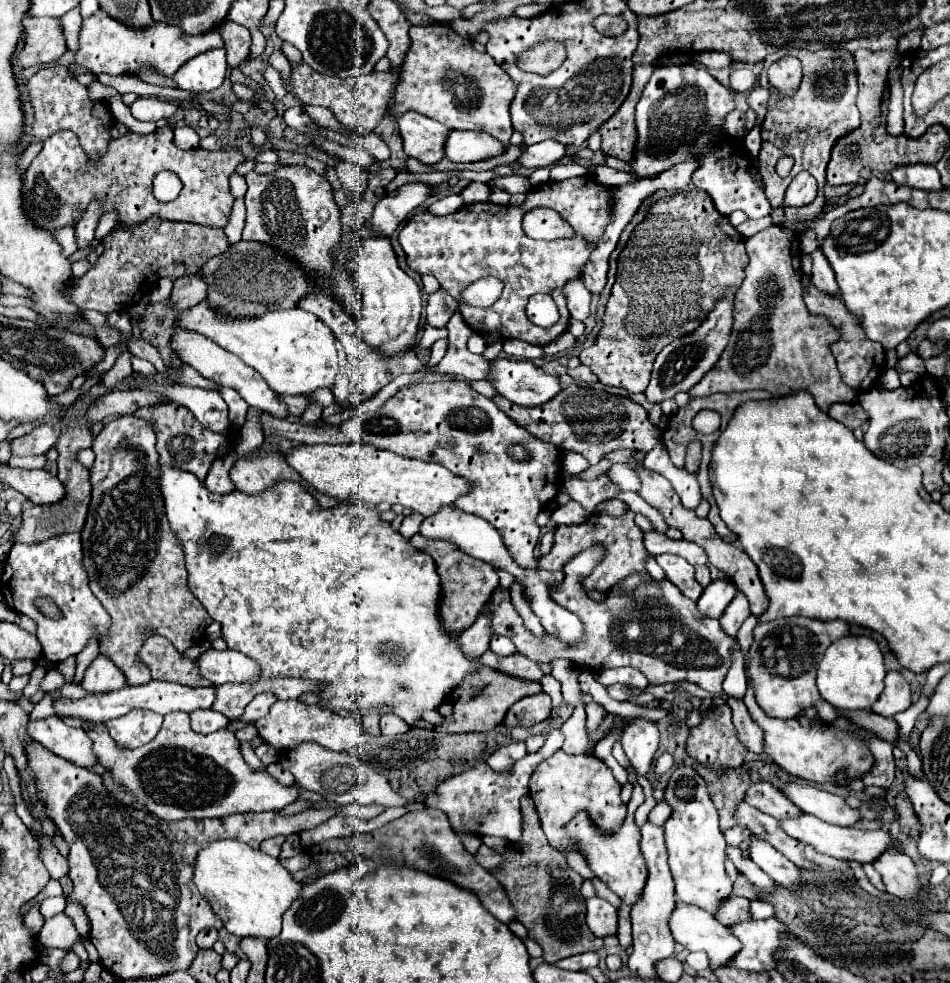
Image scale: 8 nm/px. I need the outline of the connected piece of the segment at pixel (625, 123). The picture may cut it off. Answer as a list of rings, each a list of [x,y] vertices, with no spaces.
[[[637,65],[633,71],[633,85],[631,93],[627,95],[627,101],[619,107],[619,113],[611,117],[611,121],[605,121],[599,127],[601,133],[601,151],[607,155],[613,155],[623,161],[631,161],[631,153],[635,149],[635,105],[641,97],[643,87],[647,85],[653,65]]]

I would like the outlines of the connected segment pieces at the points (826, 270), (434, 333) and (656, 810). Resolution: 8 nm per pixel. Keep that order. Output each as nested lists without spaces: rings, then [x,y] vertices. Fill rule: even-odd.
[[[815,249],[815,251],[811,253],[811,257],[813,257],[813,271],[811,271],[811,281],[813,281],[813,285],[815,285],[819,291],[827,293],[827,295],[837,295],[839,287],[837,287],[837,281],[835,281],[835,273],[833,273],[833,269],[829,267],[827,259],[823,259],[823,253],[821,253],[819,249]]]
[[[423,325],[423,339],[421,339],[421,347],[425,347],[425,349],[429,349],[437,339],[441,339],[441,337],[447,337],[447,329],[435,329],[433,325]]]
[[[661,801],[661,803],[657,803],[653,809],[651,809],[651,813],[649,813],[649,821],[653,823],[653,825],[663,825],[665,823],[665,819],[669,817],[669,813],[671,813],[671,809],[669,809],[669,805],[665,805],[665,801]]]

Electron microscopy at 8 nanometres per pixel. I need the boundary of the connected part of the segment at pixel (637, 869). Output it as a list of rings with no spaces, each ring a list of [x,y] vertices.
[[[631,768],[626,769],[628,772],[628,781],[633,785],[634,790],[631,800],[627,804],[627,819],[623,821],[623,825],[619,827],[619,831],[603,831],[597,825],[593,825],[591,819],[587,819],[587,815],[583,811],[579,811],[565,827],[563,831],[569,833],[569,837],[575,841],[577,851],[583,855],[587,867],[603,881],[609,885],[611,891],[615,891],[625,903],[633,905],[633,901],[637,901],[639,897],[639,889],[643,889],[645,879],[647,879],[647,867],[645,861],[639,853],[639,837],[641,831],[637,829],[637,825],[633,823],[633,813],[644,802],[645,797],[643,788],[636,780],[636,775]]]

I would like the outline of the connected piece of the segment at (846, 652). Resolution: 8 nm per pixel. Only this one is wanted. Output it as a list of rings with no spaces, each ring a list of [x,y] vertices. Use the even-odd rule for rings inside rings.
[[[847,635],[835,641],[819,663],[817,669],[817,687],[821,697],[839,709],[869,709],[883,691],[885,667],[883,653],[875,639]]]

